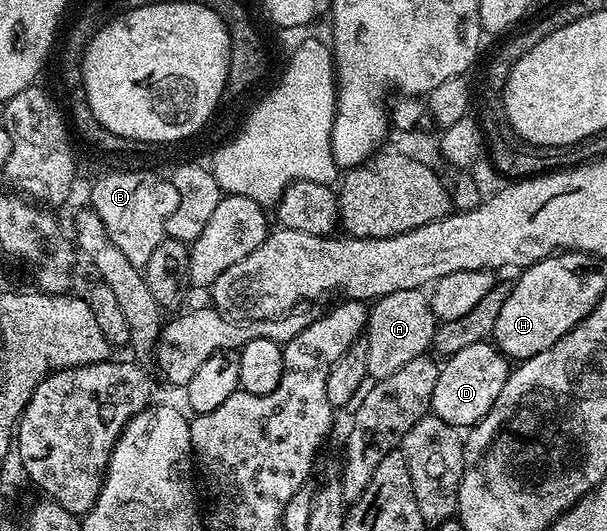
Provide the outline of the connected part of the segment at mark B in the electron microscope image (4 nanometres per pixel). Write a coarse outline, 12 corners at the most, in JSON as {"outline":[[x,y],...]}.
{"outline":[[108,172],[90,207],[141,270],[178,206],[171,179]]}

